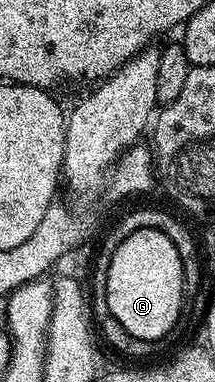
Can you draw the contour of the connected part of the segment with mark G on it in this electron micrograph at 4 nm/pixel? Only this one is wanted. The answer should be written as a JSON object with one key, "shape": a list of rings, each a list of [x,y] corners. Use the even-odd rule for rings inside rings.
{"shape":[[[142,228],[130,232],[122,244],[112,253],[112,259],[108,265],[108,272],[102,279],[104,285],[104,298],[108,301],[108,314],[122,324],[122,328],[128,333],[128,337],[137,338],[143,342],[159,343],[159,338],[164,338],[176,322],[181,321],[180,309],[184,303],[184,269],[182,260],[178,256],[178,248],[170,236],[166,236],[159,228]]]}

